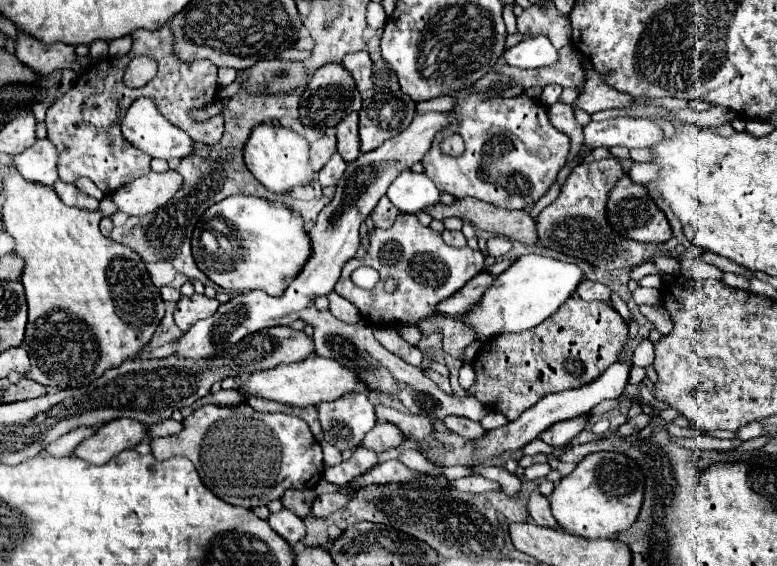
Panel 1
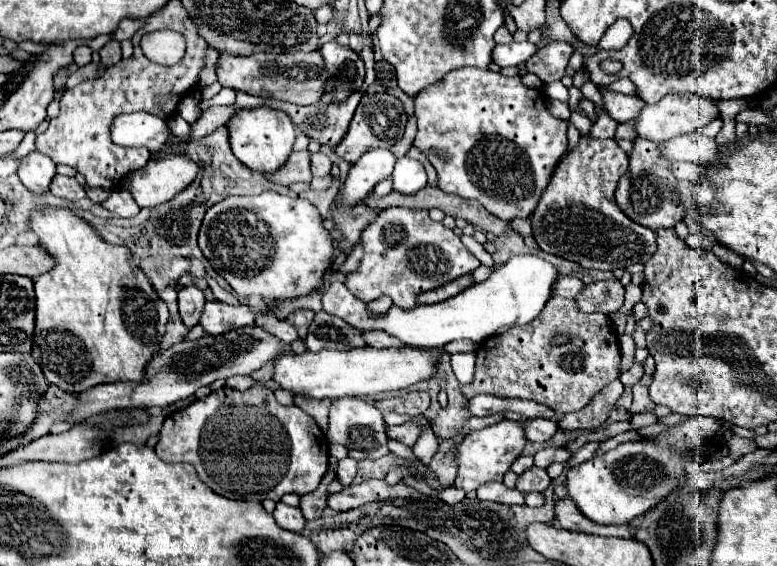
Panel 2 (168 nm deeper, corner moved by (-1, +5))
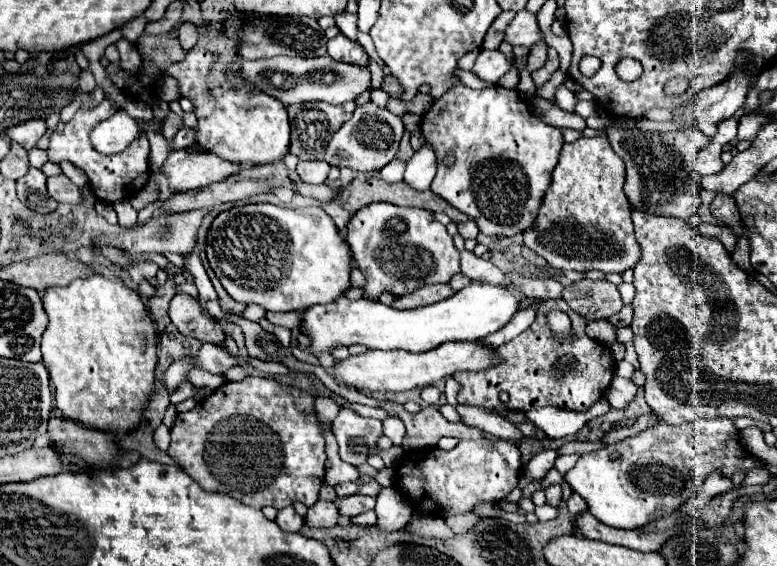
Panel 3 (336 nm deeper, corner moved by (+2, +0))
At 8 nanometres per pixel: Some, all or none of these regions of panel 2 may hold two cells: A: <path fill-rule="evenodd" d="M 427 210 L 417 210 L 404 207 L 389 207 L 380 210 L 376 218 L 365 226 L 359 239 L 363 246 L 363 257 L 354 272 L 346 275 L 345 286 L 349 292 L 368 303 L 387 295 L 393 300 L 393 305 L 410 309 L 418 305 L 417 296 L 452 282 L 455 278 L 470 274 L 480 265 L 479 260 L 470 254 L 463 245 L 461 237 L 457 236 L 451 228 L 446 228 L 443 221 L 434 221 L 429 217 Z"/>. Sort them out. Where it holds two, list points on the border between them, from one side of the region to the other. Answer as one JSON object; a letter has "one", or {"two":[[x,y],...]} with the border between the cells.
{"A":"one"}

